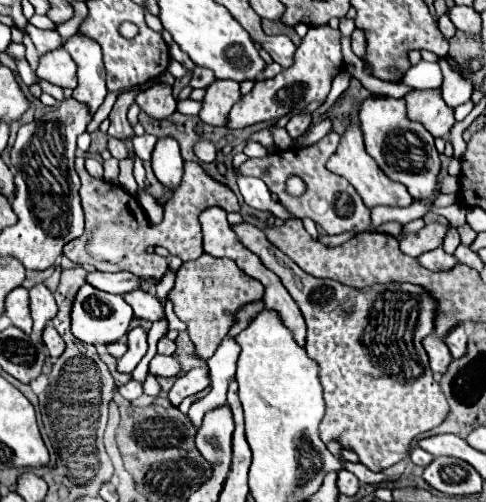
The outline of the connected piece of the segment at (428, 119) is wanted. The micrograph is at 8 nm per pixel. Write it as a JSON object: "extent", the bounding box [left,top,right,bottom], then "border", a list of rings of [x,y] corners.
{"extent":[404,88,456,138],"border":[[[414,88],[404,96],[404,100],[408,104],[408,118],[422,122],[434,138],[438,136],[444,138],[456,122],[454,108],[450,108],[444,102],[440,88],[434,88],[434,90]]]}

